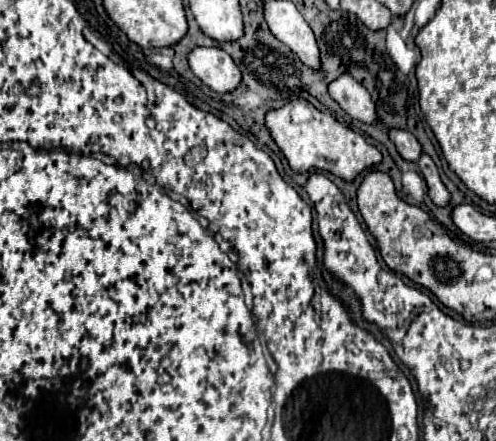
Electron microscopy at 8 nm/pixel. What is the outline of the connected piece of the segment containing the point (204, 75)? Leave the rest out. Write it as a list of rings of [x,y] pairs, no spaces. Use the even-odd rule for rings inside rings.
[[[193,48],[189,54],[193,74],[215,92],[235,92],[241,84],[241,70],[221,48]]]

